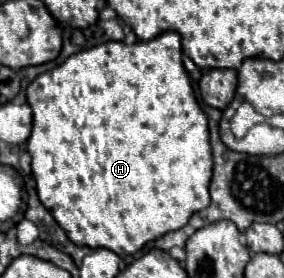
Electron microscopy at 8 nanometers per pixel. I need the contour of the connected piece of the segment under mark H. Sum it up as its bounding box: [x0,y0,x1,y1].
[26,31,212,257]

